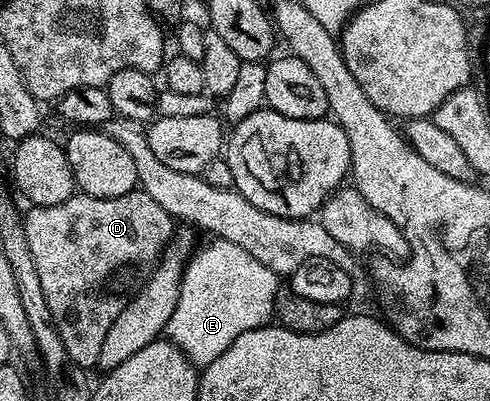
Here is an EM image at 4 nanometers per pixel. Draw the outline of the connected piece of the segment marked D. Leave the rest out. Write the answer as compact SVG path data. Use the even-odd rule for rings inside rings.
M141 189L126 193L122 197L114 197L113 199L103 199L102 197L77 193L70 196L66 201L62 201L62 205L29 206L27 210L28 215L25 214L23 216L26 241L30 245L30 253L34 257L34 265L38 265L38 281L46 293L46 305L50 305L50 317L58 329L58 337L62 337L62 345L66 345L70 357L79 367L85 369L95 368L100 362L102 340L106 338L110 325L114 325L114 317L118 317L118 313L122 313L122 309L126 309L128 302L140 290L142 280L151 275L157 263L160 262L161 255L168 250L173 242L172 224L174 224L174 219L171 215L168 215L166 210L162 209L162 206L158 205L158 202L154 201L152 197L148 196Z

